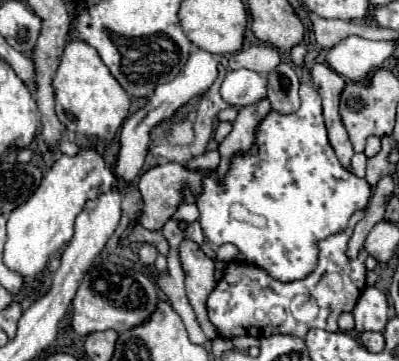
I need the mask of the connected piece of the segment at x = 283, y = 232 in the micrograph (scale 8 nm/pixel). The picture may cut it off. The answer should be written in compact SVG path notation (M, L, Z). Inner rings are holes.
M301 84L299 96L301 96L301 108L287 116L271 110L265 116L265 120L257 126L255 132L257 138L251 152L233 158L231 170L223 184L213 176L205 178L203 192L197 198L197 206L201 212L201 228L205 232L205 238L215 246L227 242L235 244L247 256L249 264L267 270L267 274L279 282L295 282L309 276L317 264L319 240L343 232L353 212L365 210L371 196L371 186L367 184L367 180L361 180L355 174L347 172L339 164L333 148L329 146L317 90L311 84ZM233 204L243 206L249 216L257 216L261 222L237 220L235 216L231 216Z

